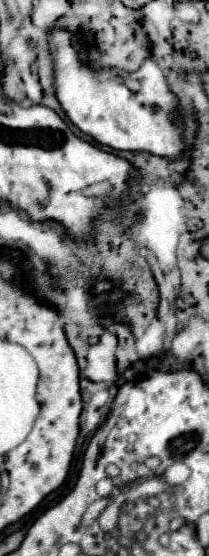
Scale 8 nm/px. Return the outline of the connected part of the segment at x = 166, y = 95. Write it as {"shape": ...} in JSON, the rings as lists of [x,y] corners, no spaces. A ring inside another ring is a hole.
{"shape":[[[52,27],[50,29],[50,49],[52,49],[52,57],[54,57],[54,89],[56,89],[56,99],[58,99],[58,103],[60,103],[60,107],[62,107],[62,111],[66,113],[66,117],[82,131],[82,133],[86,133],[86,135],[90,135],[92,139],[96,139],[98,143],[102,143],[102,145],[108,145],[108,147],[112,147],[112,149],[122,149],[122,151],[148,151],[148,153],[152,153],[152,155],[160,155],[160,157],[180,157],[182,155],[182,149],[184,149],[184,143],[182,143],[182,137],[180,137],[180,127],[174,123],[174,119],[172,119],[172,123],[170,123],[170,113],[174,113],[176,111],[176,105],[178,105],[178,101],[176,101],[176,97],[174,97],[174,93],[170,93],[170,89],[168,89],[168,83],[166,83],[166,77],[164,77],[164,73],[160,71],[160,67],[148,57],[144,63],[142,63],[142,67],[138,69],[138,71],[134,71],[134,73],[122,73],[120,69],[98,69],[98,71],[92,71],[86,63],[82,63],[80,61],[80,57],[78,57],[78,51],[74,49],[74,43],[72,43],[72,35],[70,35],[70,31],[66,29],[66,27]]]}

